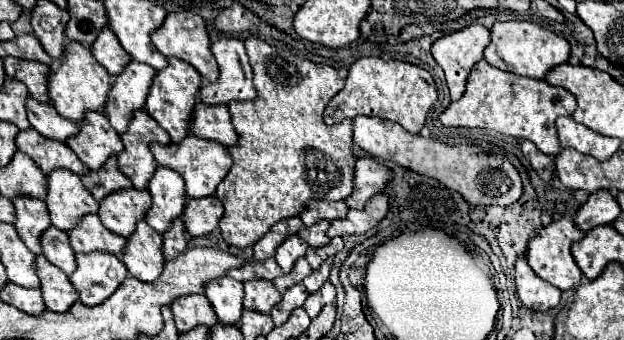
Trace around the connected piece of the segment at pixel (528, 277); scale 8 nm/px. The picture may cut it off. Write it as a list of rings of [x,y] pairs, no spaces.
[[[519,256],[515,262],[515,282],[517,282],[517,292],[519,300],[529,308],[529,310],[539,310],[545,312],[549,308],[555,308],[561,300],[559,288],[549,286],[545,280],[541,280],[527,264],[525,256]]]

